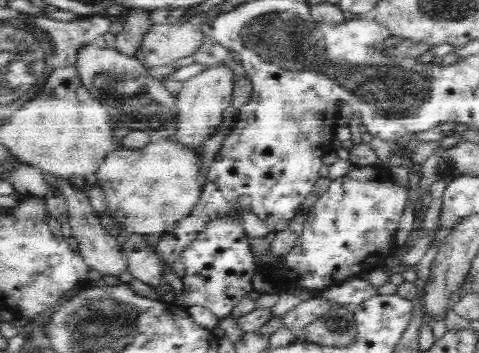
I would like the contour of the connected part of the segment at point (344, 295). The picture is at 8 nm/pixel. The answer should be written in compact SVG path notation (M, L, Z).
M359 276L334 284L326 291L323 291L322 295L330 299L333 305L354 307L362 301L377 295L377 288L377 286L373 286L362 276Z

